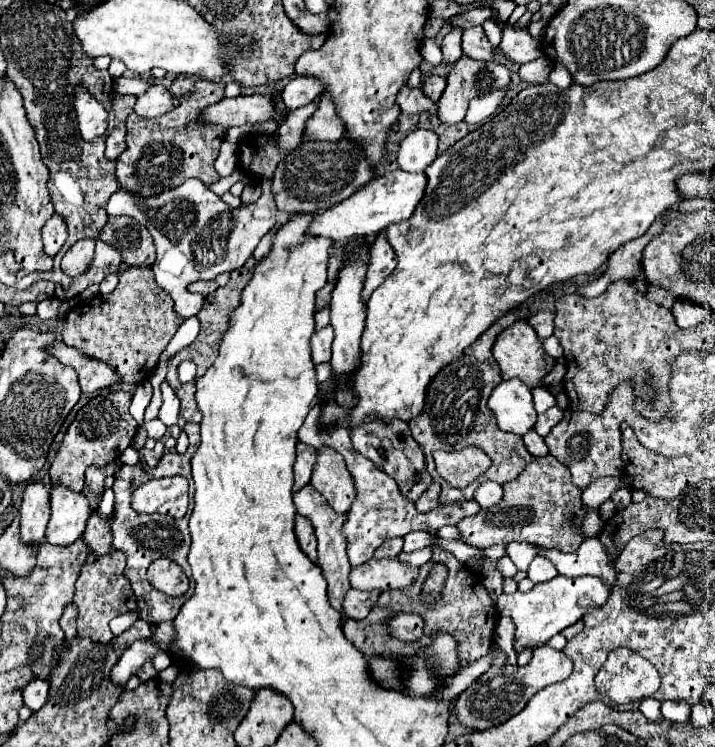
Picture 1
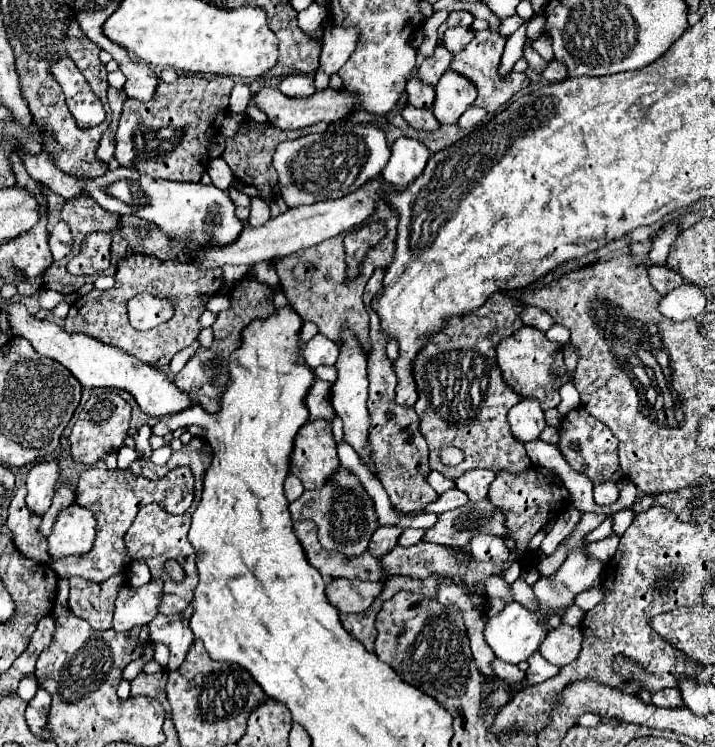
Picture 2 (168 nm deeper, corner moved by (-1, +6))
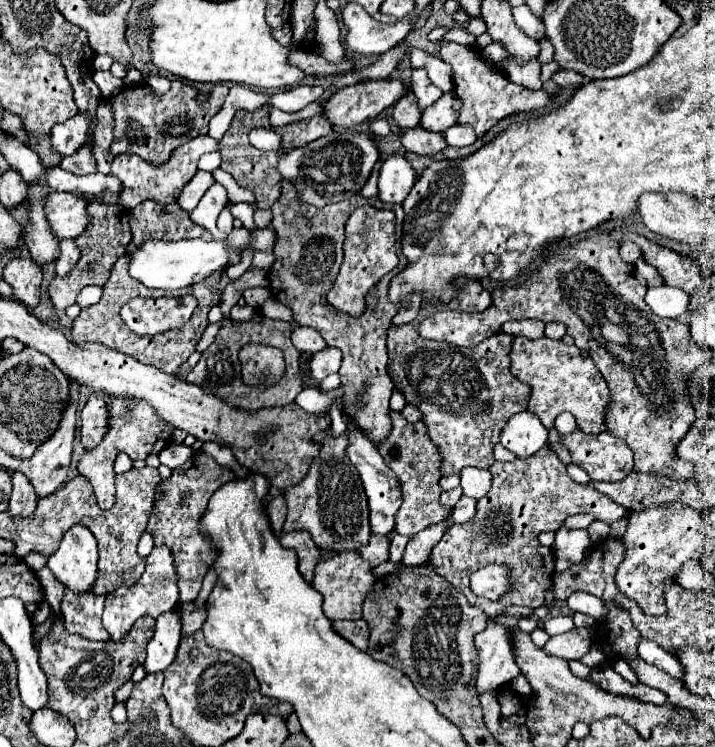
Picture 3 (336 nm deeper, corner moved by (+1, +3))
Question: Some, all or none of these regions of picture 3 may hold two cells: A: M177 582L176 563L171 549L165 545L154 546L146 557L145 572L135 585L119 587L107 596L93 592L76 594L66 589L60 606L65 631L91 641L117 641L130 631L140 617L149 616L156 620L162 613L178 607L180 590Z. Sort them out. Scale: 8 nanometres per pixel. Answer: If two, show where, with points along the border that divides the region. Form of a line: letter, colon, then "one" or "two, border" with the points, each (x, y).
A: two, border (106, 596), (101, 613), (101, 623), (108, 632), (110, 639)

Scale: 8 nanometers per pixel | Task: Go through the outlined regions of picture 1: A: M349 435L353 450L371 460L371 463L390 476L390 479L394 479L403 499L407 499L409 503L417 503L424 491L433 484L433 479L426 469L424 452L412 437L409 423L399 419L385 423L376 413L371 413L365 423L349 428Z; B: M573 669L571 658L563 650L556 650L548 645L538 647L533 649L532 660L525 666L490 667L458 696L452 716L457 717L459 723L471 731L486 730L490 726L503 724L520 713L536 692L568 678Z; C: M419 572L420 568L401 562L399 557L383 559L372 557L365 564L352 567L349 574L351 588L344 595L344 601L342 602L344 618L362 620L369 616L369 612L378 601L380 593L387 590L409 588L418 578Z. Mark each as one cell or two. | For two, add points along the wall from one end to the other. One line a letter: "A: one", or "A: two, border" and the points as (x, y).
A: one
B: one
C: two, border (351, 587), (360, 590), (374, 589), (380, 592)

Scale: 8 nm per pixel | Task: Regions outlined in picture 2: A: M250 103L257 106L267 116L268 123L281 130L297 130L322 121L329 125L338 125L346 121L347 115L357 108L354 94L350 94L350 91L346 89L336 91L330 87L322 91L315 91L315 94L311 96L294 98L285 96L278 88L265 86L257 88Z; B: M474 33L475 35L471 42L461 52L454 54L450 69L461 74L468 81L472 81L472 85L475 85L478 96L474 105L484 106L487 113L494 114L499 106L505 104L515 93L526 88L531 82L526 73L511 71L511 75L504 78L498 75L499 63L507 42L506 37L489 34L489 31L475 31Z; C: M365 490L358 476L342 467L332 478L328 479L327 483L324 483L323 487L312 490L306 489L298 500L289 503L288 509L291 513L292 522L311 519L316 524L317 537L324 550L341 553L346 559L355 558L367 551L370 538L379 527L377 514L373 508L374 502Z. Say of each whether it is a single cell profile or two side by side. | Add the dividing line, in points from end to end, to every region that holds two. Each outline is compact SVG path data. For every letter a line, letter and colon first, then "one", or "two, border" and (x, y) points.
A: one
B: one
C: one

